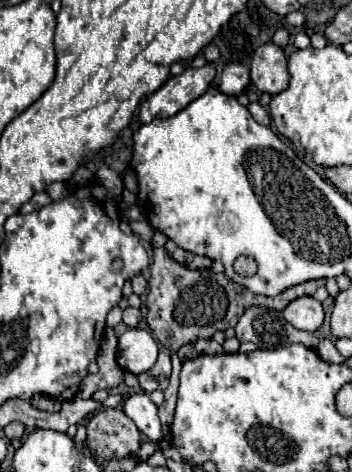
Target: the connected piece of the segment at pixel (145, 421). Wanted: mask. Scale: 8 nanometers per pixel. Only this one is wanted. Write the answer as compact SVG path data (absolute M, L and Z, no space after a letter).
M132 394L126 398L124 402L124 414L138 426L138 430L158 442L162 438L162 430L160 430L160 420L158 420L158 408L156 404L150 400L148 394Z

